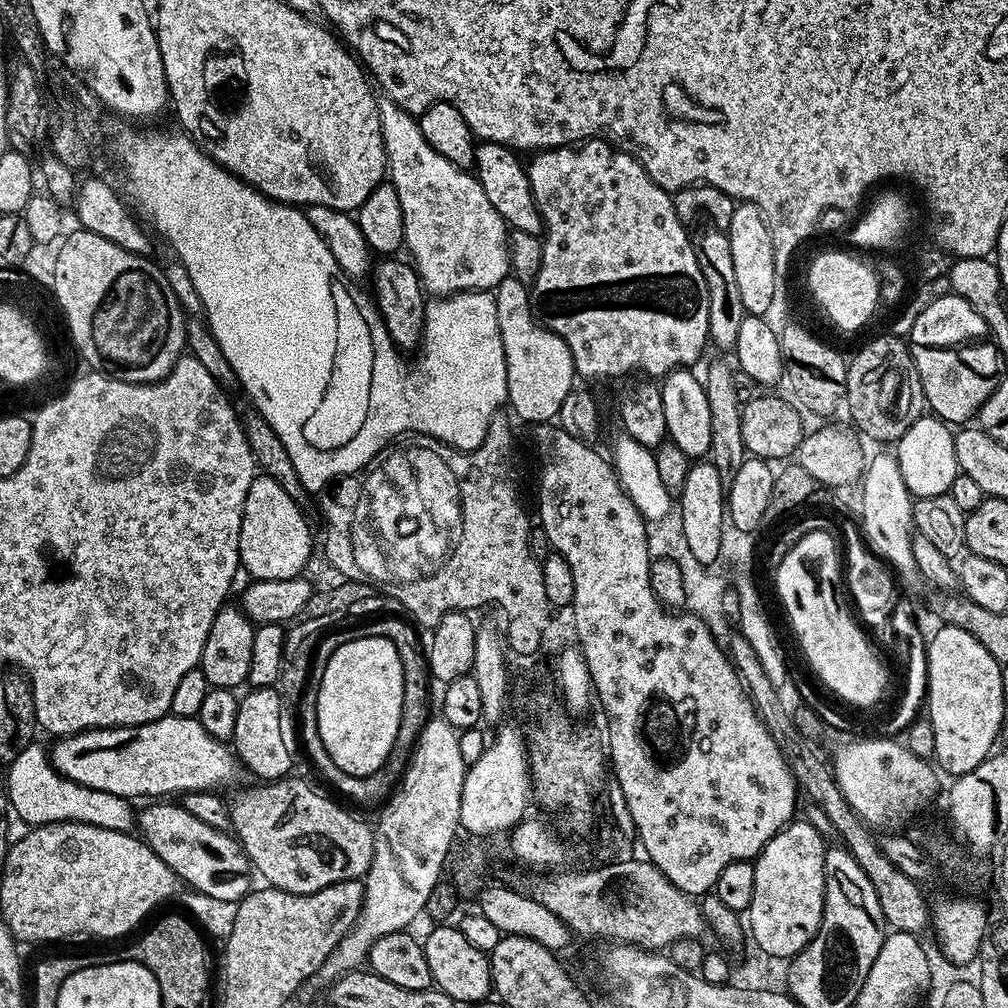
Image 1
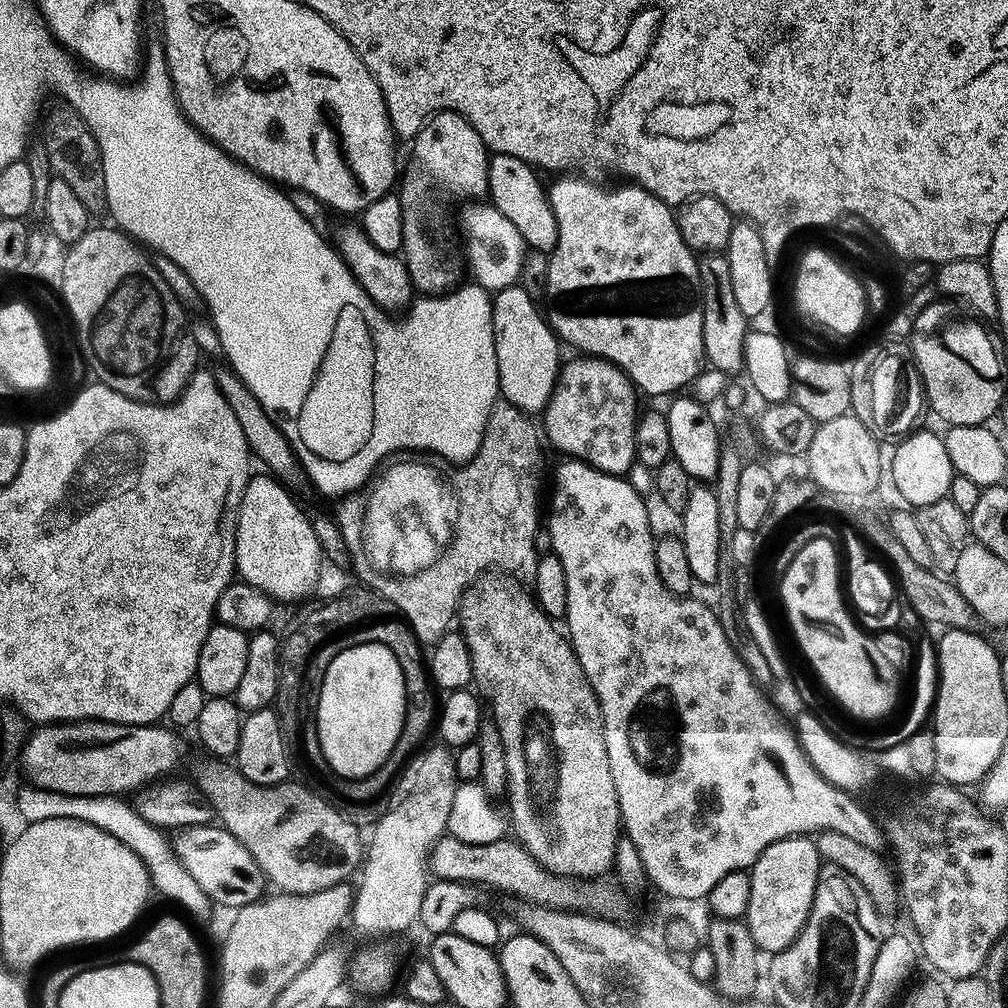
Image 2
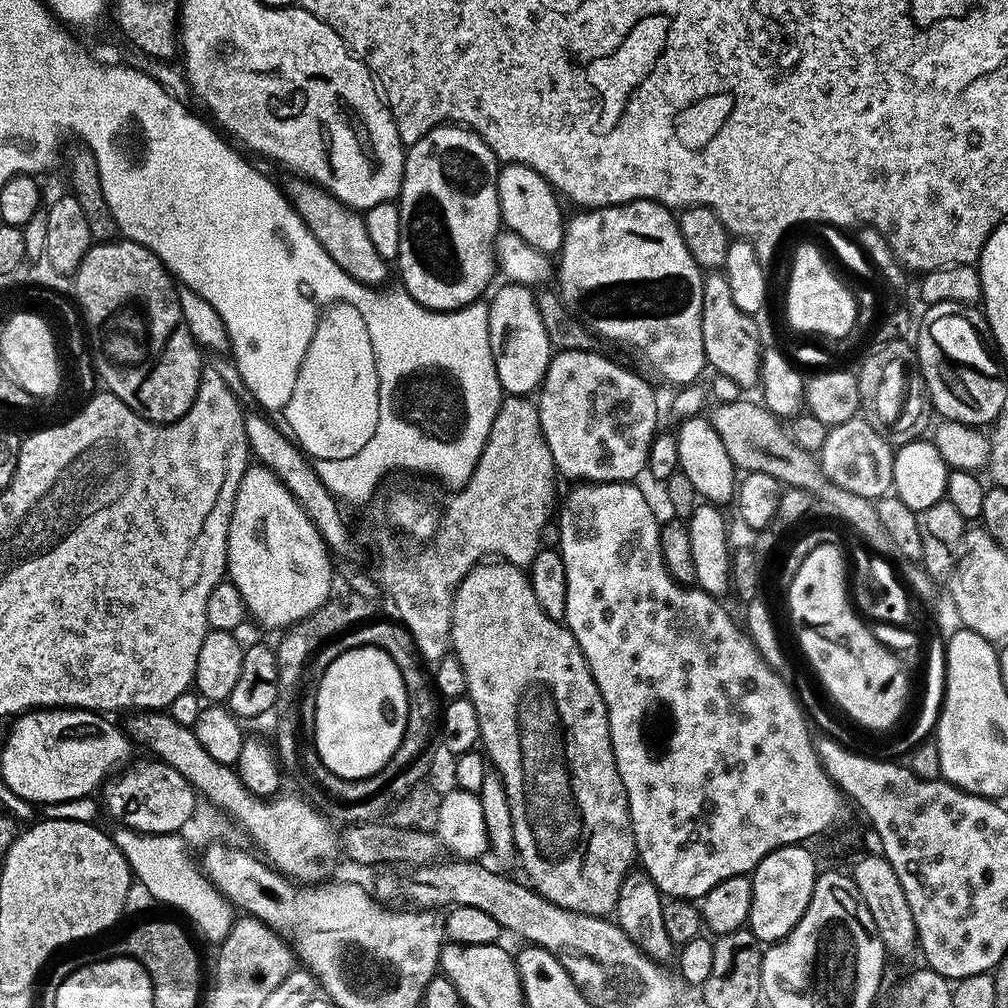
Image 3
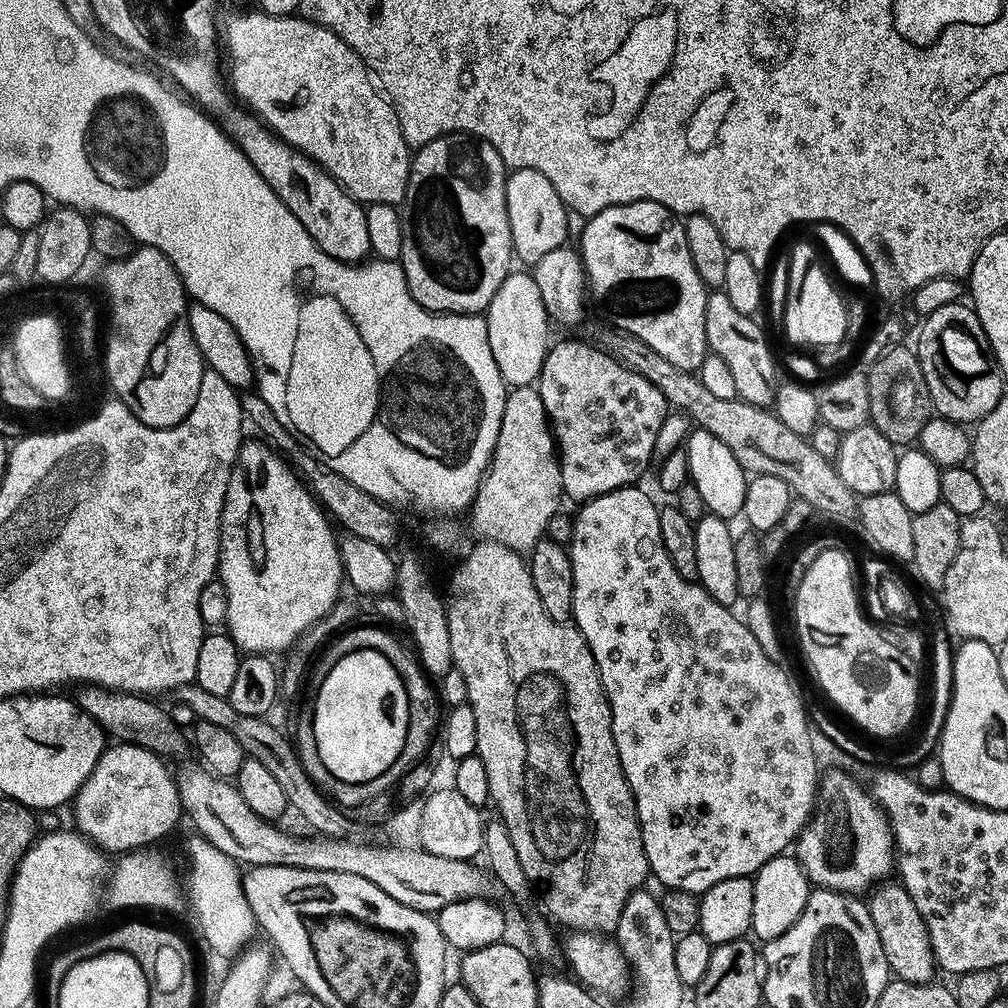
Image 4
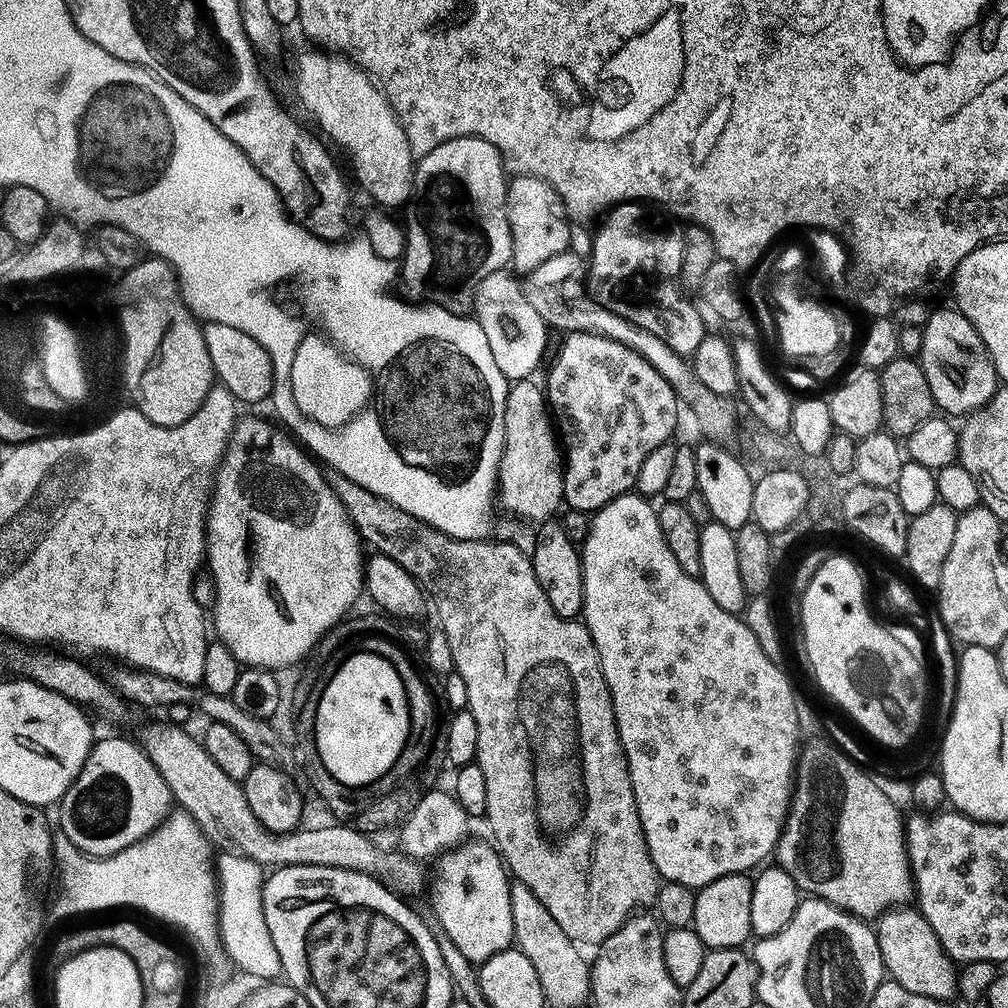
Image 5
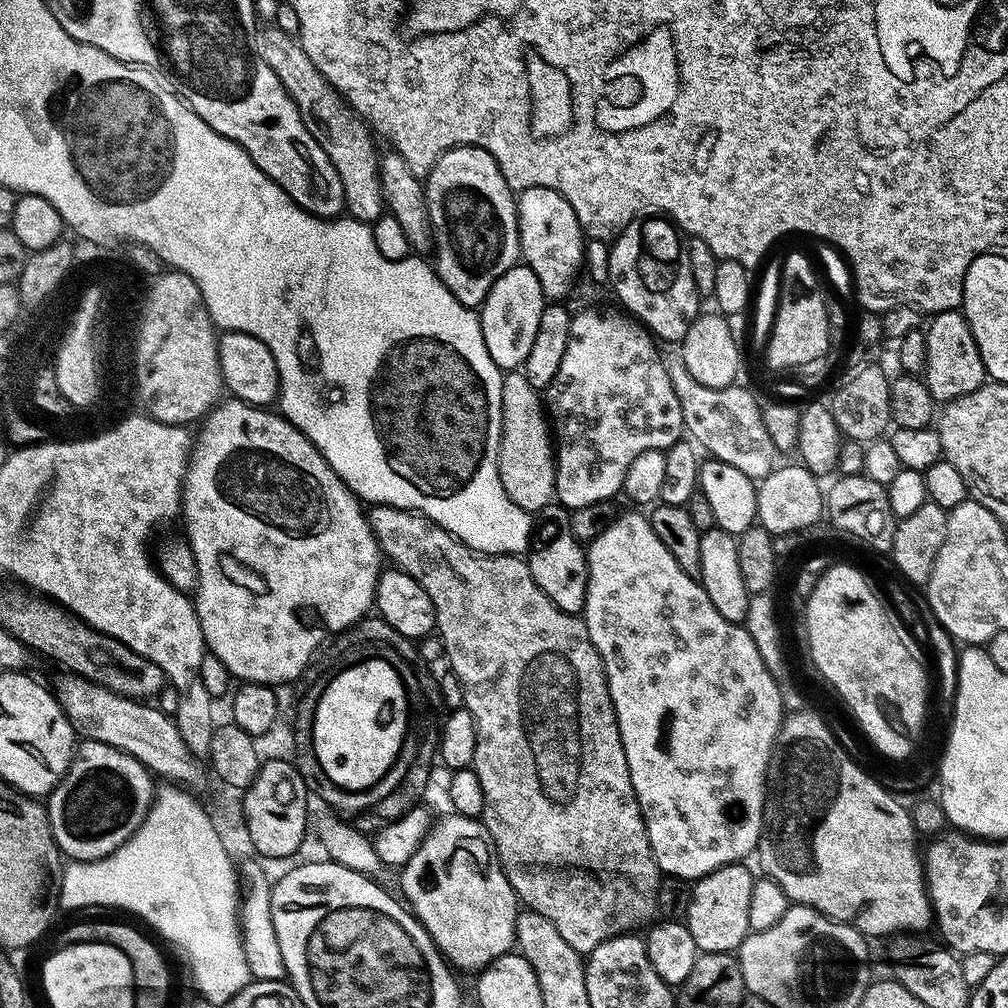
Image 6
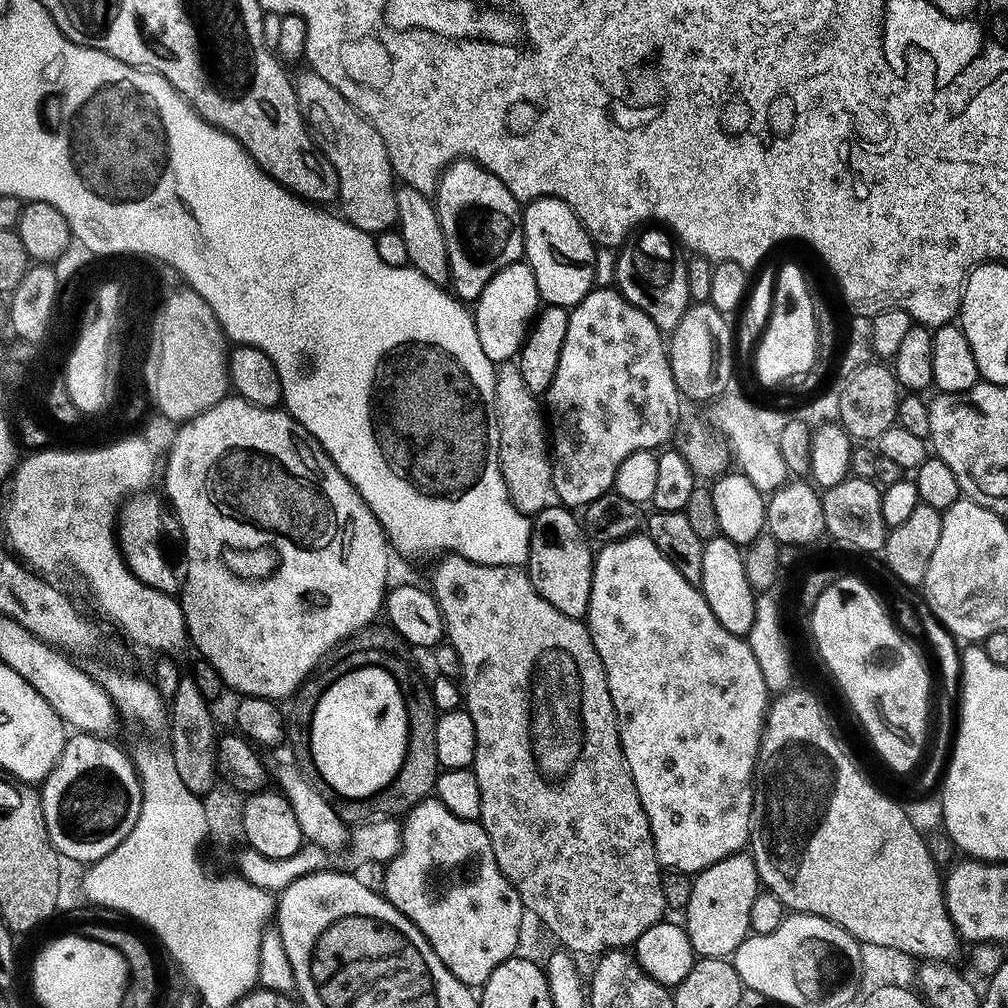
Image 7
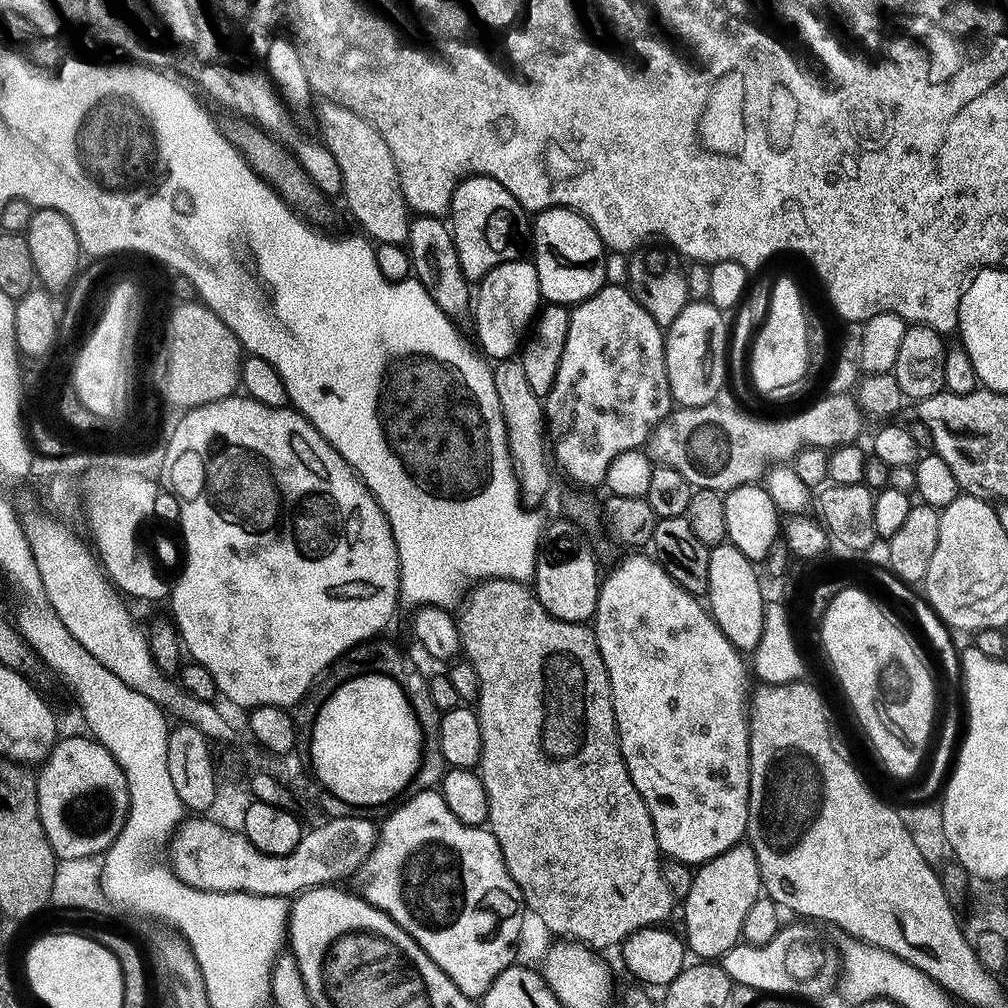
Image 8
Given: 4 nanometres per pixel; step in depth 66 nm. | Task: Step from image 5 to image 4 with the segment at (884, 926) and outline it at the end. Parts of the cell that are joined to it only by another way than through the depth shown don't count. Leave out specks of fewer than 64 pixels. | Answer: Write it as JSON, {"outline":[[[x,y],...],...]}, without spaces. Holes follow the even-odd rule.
{"outline":[[[877,883],[871,889],[872,897],[866,904],[866,910],[872,915],[874,930],[878,930],[878,942],[882,942],[889,973],[897,980],[927,984],[935,977],[932,975],[938,972],[938,965],[934,958],[934,950],[930,946],[930,934],[926,922],[922,914],[918,914],[918,906],[914,906],[914,898],[910,898],[903,884],[884,883]]]}

